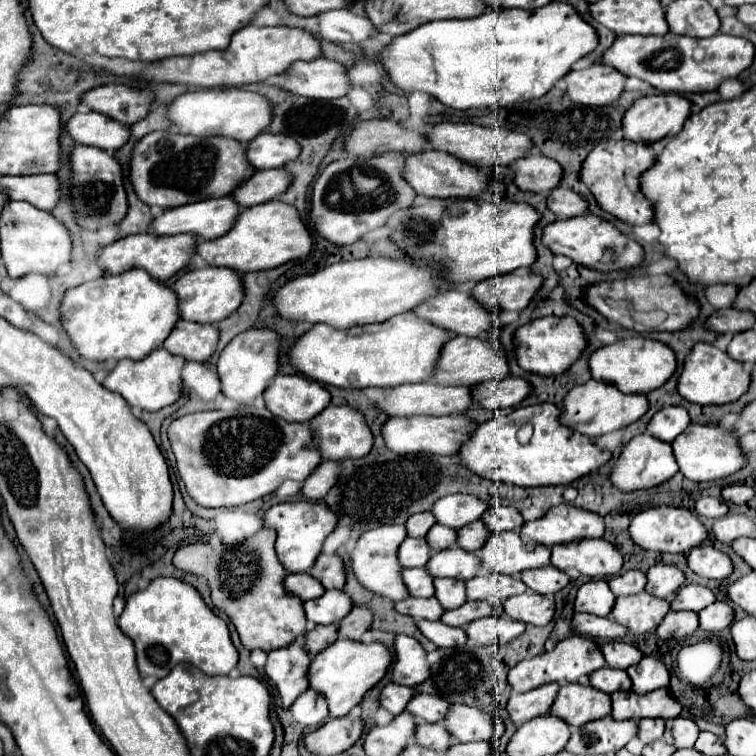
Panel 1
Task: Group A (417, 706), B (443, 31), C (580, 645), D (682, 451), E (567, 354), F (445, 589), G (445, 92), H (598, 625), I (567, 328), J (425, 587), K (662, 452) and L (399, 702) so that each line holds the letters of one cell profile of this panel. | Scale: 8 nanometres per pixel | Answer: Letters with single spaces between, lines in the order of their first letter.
A
B G
C
D
E I
F
H
J
K
L

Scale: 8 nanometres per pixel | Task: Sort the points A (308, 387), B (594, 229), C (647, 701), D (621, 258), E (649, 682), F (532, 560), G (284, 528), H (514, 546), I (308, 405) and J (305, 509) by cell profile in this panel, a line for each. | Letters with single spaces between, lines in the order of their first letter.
A I
B D
C
E
F H
G J

